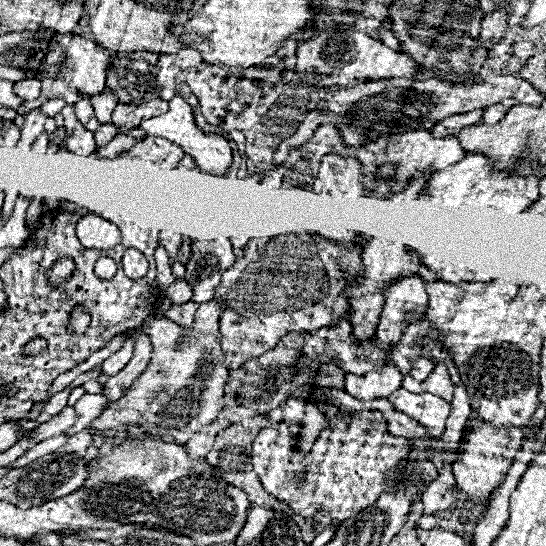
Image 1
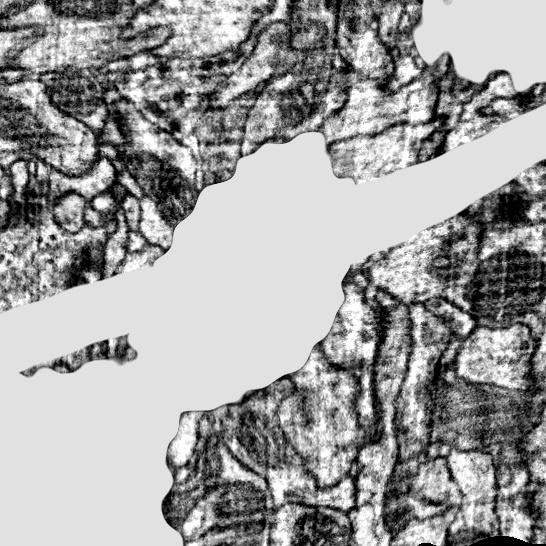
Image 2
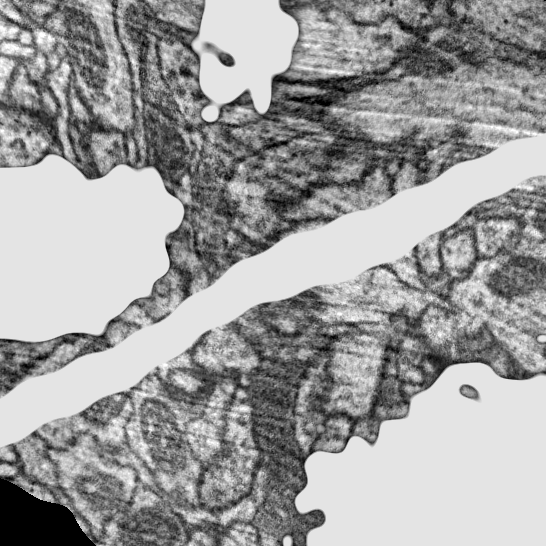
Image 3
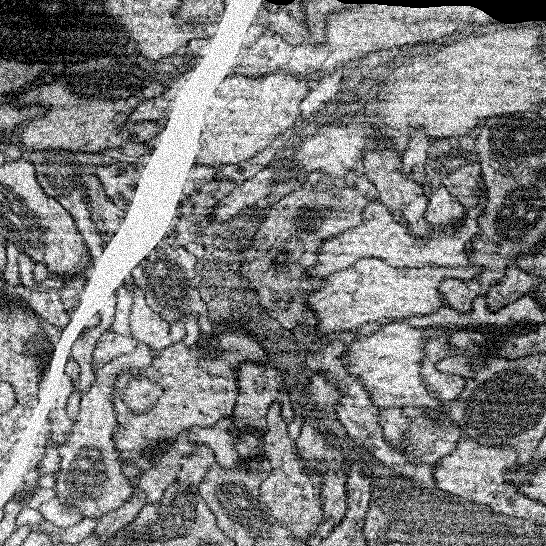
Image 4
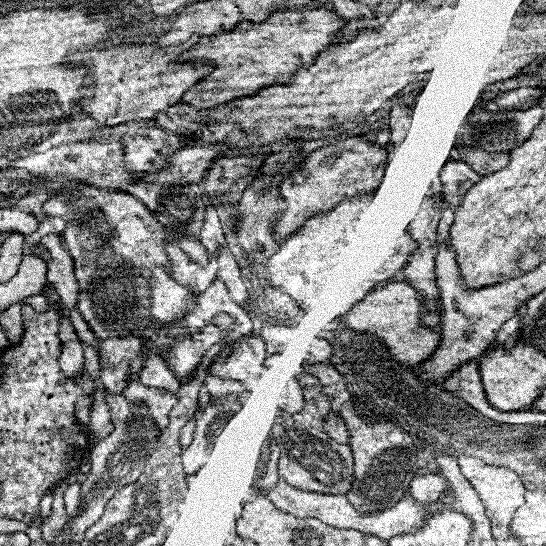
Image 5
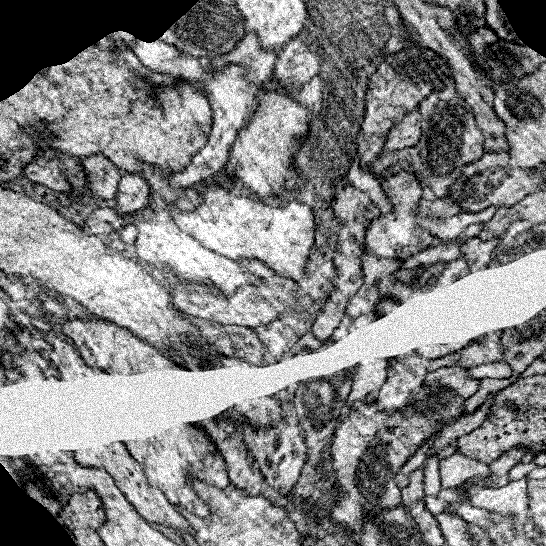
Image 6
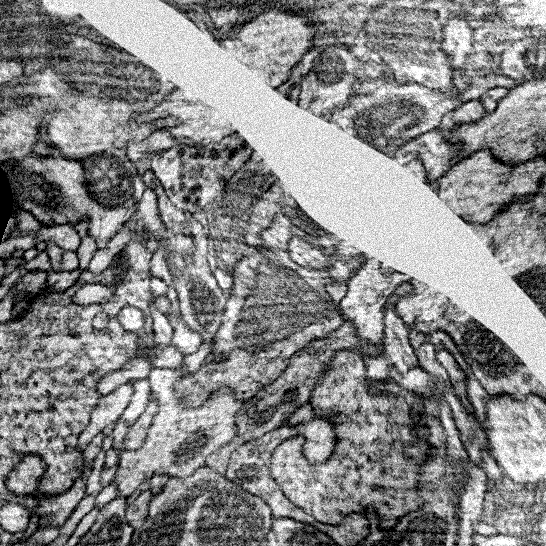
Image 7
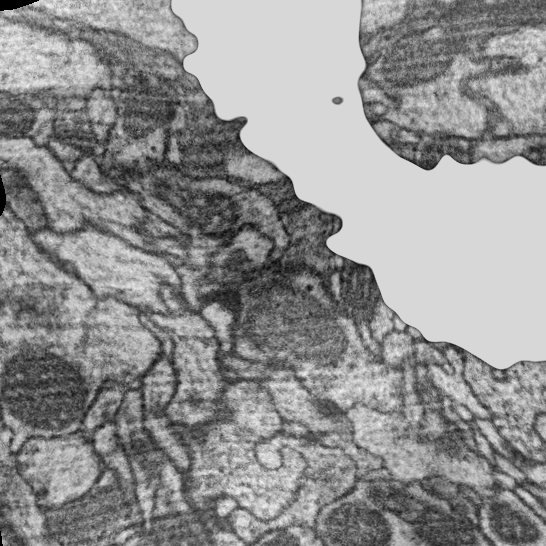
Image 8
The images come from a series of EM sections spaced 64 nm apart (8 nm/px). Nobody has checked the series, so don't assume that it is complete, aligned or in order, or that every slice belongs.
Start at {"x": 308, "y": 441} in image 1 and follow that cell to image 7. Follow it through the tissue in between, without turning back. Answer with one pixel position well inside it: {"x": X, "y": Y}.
{"x": 305, "y": 415}

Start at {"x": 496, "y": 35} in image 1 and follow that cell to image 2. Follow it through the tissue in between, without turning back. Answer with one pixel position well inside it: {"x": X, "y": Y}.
{"x": 392, "y": 10}

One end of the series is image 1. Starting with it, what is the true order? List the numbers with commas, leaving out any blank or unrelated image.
1, 7, 8, 2, 4, 3, 6, 5

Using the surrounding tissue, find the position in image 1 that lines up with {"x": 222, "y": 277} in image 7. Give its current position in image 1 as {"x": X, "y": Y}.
{"x": 238, "y": 241}

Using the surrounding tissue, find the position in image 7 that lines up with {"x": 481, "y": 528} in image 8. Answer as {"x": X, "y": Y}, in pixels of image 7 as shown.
{"x": 127, "y": 542}

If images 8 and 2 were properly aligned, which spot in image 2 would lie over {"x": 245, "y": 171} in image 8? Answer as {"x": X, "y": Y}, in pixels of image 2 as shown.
{"x": 269, "y": 67}

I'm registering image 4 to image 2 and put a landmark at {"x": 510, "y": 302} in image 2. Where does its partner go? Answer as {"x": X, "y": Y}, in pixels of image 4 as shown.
{"x": 505, "y": 424}

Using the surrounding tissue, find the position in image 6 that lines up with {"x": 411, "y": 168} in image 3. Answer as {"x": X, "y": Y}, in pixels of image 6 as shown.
{"x": 110, "y": 233}

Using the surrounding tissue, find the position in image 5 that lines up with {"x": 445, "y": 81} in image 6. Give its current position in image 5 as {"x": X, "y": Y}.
{"x": 363, "y": 491}

